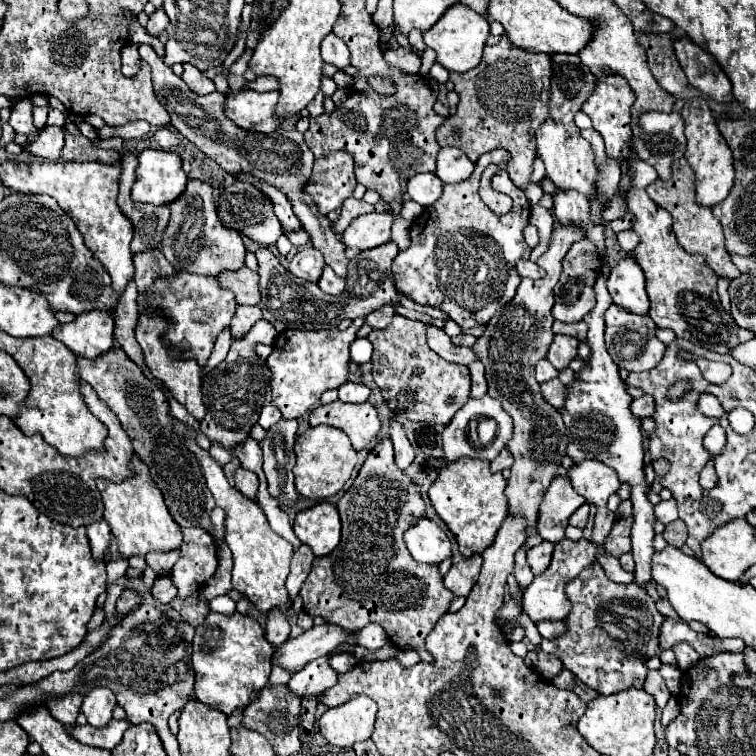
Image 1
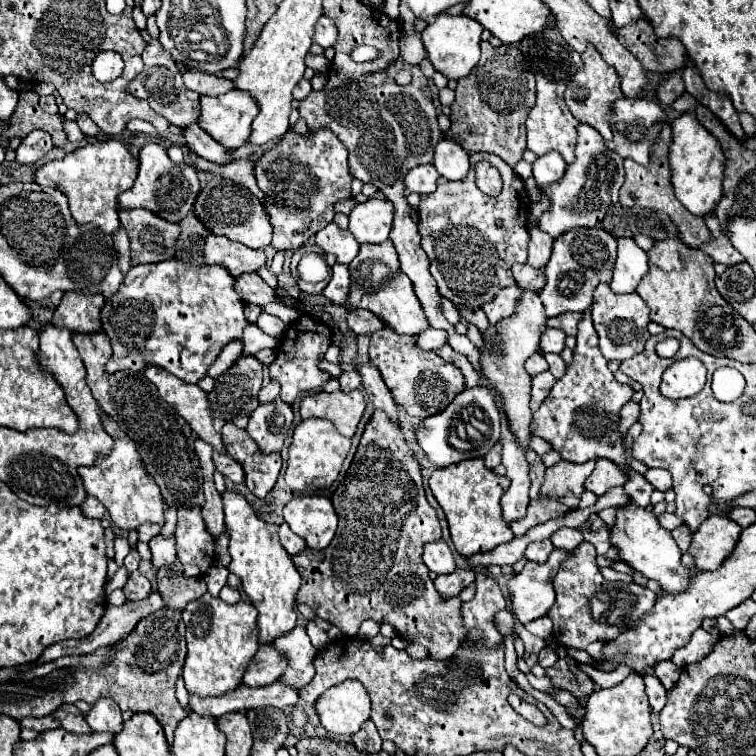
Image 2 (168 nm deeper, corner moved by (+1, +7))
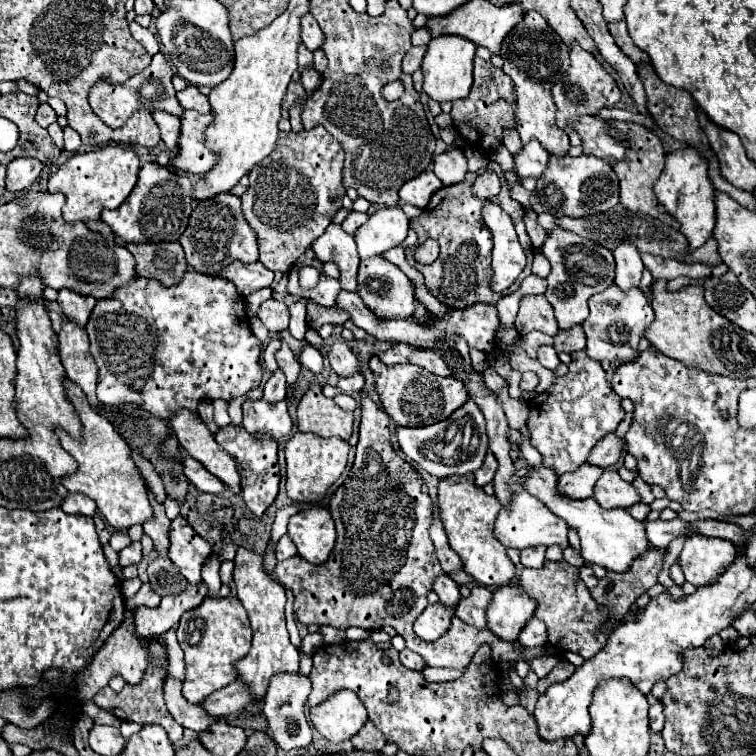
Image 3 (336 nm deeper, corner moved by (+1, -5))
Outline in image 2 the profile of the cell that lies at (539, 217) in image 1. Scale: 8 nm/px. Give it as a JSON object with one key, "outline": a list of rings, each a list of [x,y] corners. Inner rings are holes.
{"outline":[[[539,228],[531,230],[531,240],[529,240],[529,264],[533,268],[545,268],[549,256],[551,256],[551,246],[553,246],[553,240],[549,234],[541,232]]]}

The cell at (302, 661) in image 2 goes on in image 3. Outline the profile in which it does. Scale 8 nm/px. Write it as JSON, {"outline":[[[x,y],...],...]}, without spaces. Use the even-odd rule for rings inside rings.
{"outline":[[[277,674],[271,678],[267,696],[263,700],[263,714],[267,718],[271,736],[275,744],[283,750],[289,752],[293,748],[305,748],[311,742],[311,726],[305,718],[305,702],[311,692],[311,682],[307,676],[301,674]]]}

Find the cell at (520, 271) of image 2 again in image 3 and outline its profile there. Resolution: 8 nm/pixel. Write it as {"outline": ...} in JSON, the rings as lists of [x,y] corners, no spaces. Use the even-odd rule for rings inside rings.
{"outline":[[[543,294],[521,298],[521,308],[515,318],[515,328],[521,336],[525,336],[531,330],[539,330],[547,336],[555,336],[559,332],[553,308]]]}

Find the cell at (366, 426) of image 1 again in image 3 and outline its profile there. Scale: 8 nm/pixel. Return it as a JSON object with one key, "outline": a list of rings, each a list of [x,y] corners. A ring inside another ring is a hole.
{"outline":[[[311,384],[297,406],[297,428],[313,432],[321,438],[339,436],[349,440],[353,414],[341,410],[333,400],[325,398],[319,384]]]}

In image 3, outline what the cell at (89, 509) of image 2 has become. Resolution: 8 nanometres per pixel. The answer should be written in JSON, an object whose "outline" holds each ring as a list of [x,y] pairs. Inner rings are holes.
{"outline":[[[69,492],[67,494],[67,500],[63,500],[61,504],[61,510],[67,512],[67,514],[85,514],[85,516],[93,516],[97,506],[95,502],[89,498],[89,496],[83,496],[79,492]]]}

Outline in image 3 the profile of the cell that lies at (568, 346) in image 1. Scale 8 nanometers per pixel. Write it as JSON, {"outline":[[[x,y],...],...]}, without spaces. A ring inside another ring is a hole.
{"outline":[[[541,346],[537,352],[537,360],[549,370],[555,370],[559,366],[559,358],[557,358],[557,352],[553,346]]]}

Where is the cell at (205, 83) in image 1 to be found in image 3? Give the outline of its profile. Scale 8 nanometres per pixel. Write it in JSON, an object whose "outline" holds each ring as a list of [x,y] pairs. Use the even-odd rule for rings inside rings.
{"outline":[[[187,86],[185,90],[177,92],[177,100],[179,104],[185,108],[185,110],[197,110],[201,114],[207,114],[211,112],[211,106],[209,106],[209,100],[207,96],[203,96],[197,86]]]}

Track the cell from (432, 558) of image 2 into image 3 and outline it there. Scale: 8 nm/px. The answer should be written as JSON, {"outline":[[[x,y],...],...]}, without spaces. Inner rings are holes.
{"outline":[[[439,574],[439,576],[435,578],[433,590],[437,592],[439,602],[441,602],[445,608],[449,608],[449,610],[457,608],[459,600],[461,600],[459,586],[457,586],[457,584],[455,584],[455,582],[453,582],[453,580],[447,576],[447,574]]]}

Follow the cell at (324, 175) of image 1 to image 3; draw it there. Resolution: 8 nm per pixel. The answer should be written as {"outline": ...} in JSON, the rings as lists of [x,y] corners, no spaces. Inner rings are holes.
{"outline":[[[315,126],[311,130],[301,132],[293,130],[279,132],[275,150],[249,172],[249,190],[241,196],[241,208],[243,216],[247,218],[247,224],[251,224],[253,232],[257,234],[259,262],[265,264],[271,272],[287,274],[303,256],[303,252],[325,232],[335,212],[343,206],[341,204],[341,198],[345,194],[345,188],[341,184],[343,156],[345,154],[339,142],[323,126]]]}

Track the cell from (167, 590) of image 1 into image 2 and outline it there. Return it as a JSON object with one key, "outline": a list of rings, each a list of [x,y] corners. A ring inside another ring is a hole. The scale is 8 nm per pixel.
{"outline":[[[155,536],[151,542],[149,542],[149,548],[153,552],[153,566],[155,570],[159,570],[161,566],[169,566],[173,564],[177,558],[175,558],[175,540],[173,538],[163,538],[163,536]]]}

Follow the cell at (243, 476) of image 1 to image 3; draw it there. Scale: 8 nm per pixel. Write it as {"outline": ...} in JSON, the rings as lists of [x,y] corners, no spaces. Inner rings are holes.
{"outline":[[[183,454],[183,474],[187,476],[187,480],[201,492],[209,492],[209,494],[219,494],[225,490],[223,482],[219,482],[211,472],[207,472],[203,468],[203,464],[199,464],[197,460],[193,460],[189,454]]]}

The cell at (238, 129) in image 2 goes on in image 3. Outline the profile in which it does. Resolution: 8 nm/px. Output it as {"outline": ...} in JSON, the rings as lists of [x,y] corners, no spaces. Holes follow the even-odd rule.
{"outline":[[[185,110],[181,116],[181,134],[179,134],[179,152],[167,168],[183,170],[187,174],[205,174],[215,164],[215,154],[209,152],[203,144],[203,132],[213,120],[211,114],[199,114],[195,110]]]}

